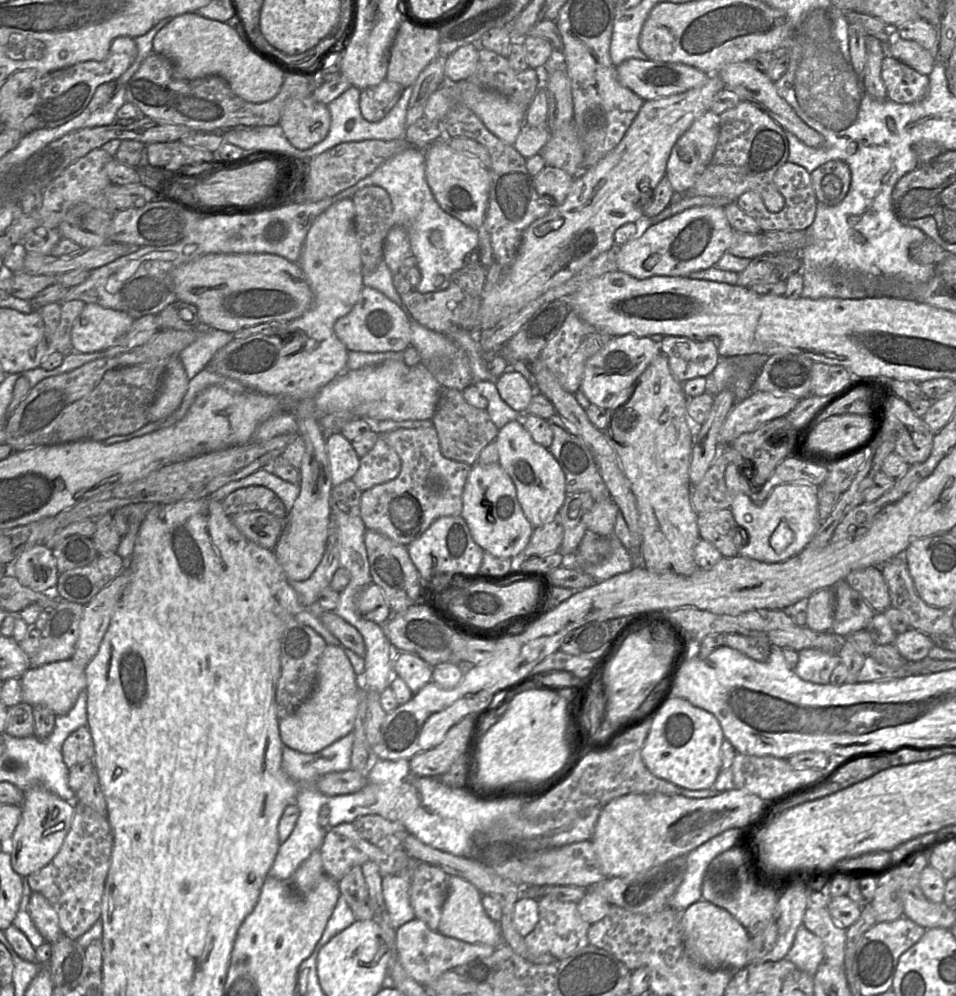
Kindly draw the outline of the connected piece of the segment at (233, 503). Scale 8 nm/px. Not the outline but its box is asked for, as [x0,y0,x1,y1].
[221,486,287,519]

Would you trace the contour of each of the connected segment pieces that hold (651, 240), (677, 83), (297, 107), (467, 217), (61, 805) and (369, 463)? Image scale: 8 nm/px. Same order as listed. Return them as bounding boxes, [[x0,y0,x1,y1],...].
[[617,207,733,280],[616,59,710,101],[279,96,331,150],[424,137,489,230],[3,786,73,878],[352,436,401,491]]

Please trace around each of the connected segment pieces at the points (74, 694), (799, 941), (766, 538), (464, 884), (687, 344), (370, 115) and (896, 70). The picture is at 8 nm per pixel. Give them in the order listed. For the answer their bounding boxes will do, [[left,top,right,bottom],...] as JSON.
[[20,658,86,716],[785,925,824,976],[725,464,821,563],[437,876,503,948],[659,336,721,383],[360,80,405,122],[881,55,929,104]]

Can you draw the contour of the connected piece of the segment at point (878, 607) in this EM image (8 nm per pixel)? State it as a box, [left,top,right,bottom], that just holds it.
[845,566,891,614]

